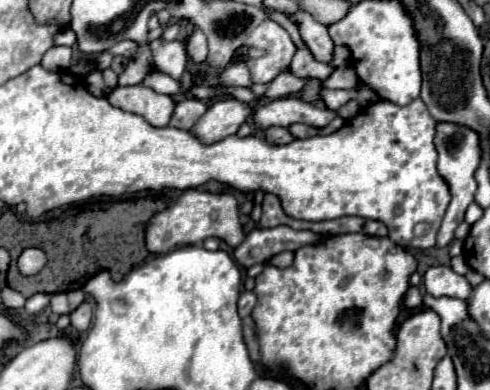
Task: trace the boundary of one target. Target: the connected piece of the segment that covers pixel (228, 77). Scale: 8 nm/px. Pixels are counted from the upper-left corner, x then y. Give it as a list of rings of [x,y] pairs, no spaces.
[[[230,63],[224,71],[220,71],[218,83],[222,87],[250,87],[252,85],[248,67],[242,63]]]

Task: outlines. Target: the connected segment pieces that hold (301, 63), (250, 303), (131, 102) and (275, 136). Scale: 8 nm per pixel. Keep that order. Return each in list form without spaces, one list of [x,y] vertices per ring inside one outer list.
[[[298,49],[298,53],[294,55],[292,59],[292,65],[290,65],[290,71],[296,75],[296,77],[316,77],[320,81],[328,79],[332,75],[332,67],[326,65],[326,63],[320,63],[316,61],[308,49]]]
[[[242,291],[240,301],[238,301],[238,313],[240,313],[240,317],[248,317],[252,313],[254,305],[256,305],[256,295],[252,291]]]
[[[144,85],[118,87],[108,95],[108,101],[122,111],[144,117],[154,127],[166,127],[176,105],[174,97],[160,95]]]
[[[270,127],[270,129],[264,131],[264,137],[266,137],[266,141],[270,145],[286,145],[286,143],[290,143],[294,139],[288,133],[288,129],[284,129],[284,127]]]

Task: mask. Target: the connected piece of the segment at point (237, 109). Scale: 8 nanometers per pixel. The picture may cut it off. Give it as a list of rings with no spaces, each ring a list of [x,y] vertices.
[[[218,99],[208,107],[202,119],[194,123],[190,135],[194,135],[200,143],[216,143],[226,135],[234,135],[250,113],[248,105],[238,99]]]

